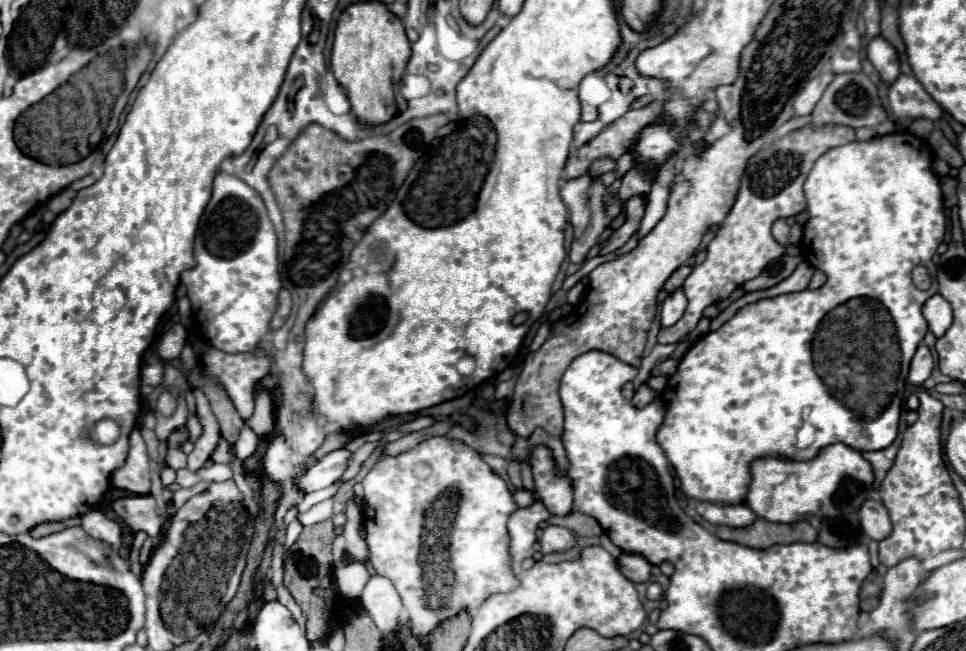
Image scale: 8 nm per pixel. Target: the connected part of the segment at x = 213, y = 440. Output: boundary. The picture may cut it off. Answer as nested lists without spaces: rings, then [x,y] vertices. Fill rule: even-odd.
[[[194,389],[194,395],[196,395],[196,407],[198,407],[196,415],[198,415],[200,425],[202,425],[202,435],[194,443],[194,451],[188,455],[188,469],[198,471],[210,459],[210,455],[214,453],[214,449],[220,441],[220,425],[210,409],[210,403],[208,403],[204,391]]]

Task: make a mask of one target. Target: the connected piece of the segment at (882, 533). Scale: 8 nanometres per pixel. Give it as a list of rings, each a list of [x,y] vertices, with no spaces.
[[[866,499],[862,503],[858,515],[860,515],[860,525],[862,525],[864,535],[868,535],[874,541],[882,541],[892,531],[892,523],[890,523],[888,511],[880,501]]]

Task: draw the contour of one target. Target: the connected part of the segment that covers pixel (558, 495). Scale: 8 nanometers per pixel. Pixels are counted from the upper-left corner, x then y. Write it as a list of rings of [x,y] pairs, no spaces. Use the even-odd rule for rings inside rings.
[[[546,447],[532,451],[532,473],[536,493],[550,513],[568,515],[572,511],[572,487],[568,477],[556,477],[554,459]]]

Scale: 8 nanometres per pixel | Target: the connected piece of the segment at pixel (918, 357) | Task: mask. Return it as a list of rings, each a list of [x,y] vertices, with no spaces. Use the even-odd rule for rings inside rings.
[[[922,343],[922,345],[918,347],[918,351],[916,351],[916,355],[912,357],[910,373],[908,373],[908,383],[914,385],[914,387],[922,385],[922,383],[930,377],[930,373],[932,373],[932,365],[934,365],[932,355],[930,355],[928,347]]]

